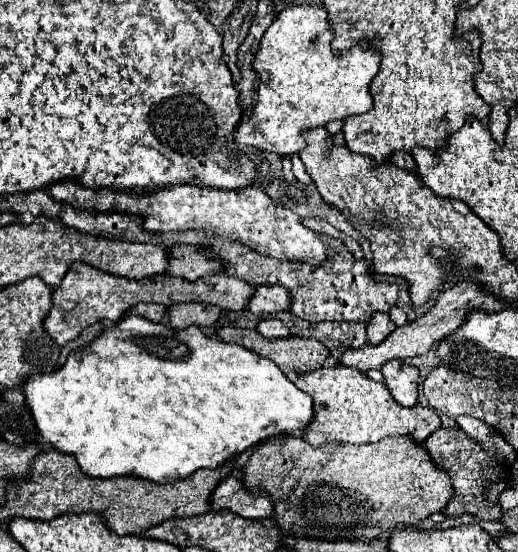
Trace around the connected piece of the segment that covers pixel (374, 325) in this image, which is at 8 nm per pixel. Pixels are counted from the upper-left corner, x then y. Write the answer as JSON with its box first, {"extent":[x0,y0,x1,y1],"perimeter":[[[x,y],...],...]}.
{"extent":[366,313,396,345],"perimeter":[[[374,313],[370,323],[368,323],[368,329],[366,329],[368,343],[370,345],[382,343],[394,329],[396,329],[396,325],[394,325],[394,321],[390,319],[388,313]]]}

